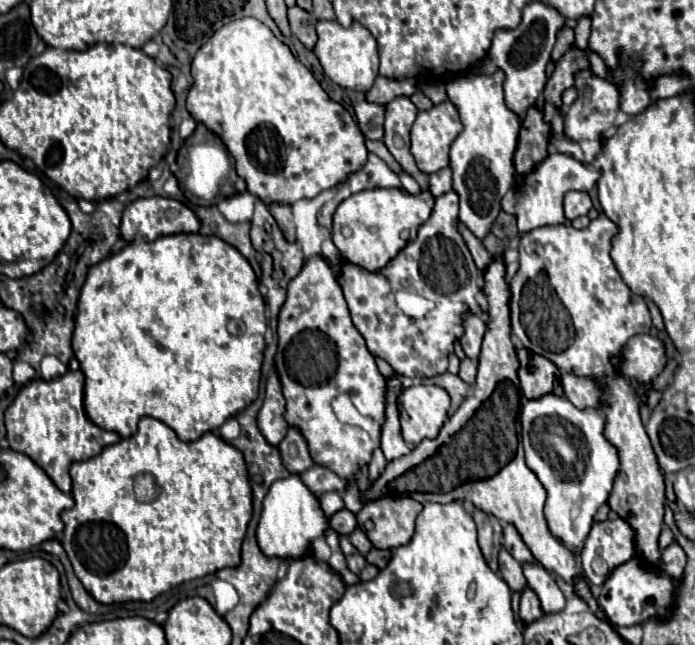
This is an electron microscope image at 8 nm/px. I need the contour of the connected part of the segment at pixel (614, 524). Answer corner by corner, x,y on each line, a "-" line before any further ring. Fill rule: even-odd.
623,518
597,522
585,540
581,568
591,586
601,586
613,568
625,564
635,554
635,532
629,522
-
597,564
601,566
599,570
595,570

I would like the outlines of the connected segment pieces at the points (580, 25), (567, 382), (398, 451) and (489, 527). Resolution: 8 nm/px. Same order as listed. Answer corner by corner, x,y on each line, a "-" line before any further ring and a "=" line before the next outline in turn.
583,16
577,20
575,26
575,44
581,50
587,50
587,40
589,40
589,16
=
563,374
561,386
563,386
563,394
575,406
601,408
601,402
597,402
597,382
589,382
587,378
577,378
573,374
=
391,378
389,382
389,394
387,394
387,420
385,426
381,430
381,450
385,454
387,460
397,460
405,454
411,452
411,448
407,446
407,442
401,436
401,426
399,426
399,412
397,412
397,396
401,388
401,380
399,378
=
475,510
473,520
477,524
477,532
479,532
479,546
483,552
483,558
487,562
487,566
497,572
497,552
501,548
501,522
497,518
493,518
493,514
485,514
481,510

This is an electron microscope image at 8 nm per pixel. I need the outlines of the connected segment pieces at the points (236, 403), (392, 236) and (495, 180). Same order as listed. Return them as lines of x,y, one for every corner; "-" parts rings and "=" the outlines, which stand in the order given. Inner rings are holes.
171,234
161,236
155,242
145,244
127,244
121,252
111,254
109,258
101,260
89,270
89,276
81,288
77,318
75,318
75,332
73,332
73,352
81,364
81,372
85,374
85,390
83,390
83,406
87,416
103,430
117,432
121,438
129,438
137,432
137,422
143,416
153,416
165,422
179,440
191,442
201,438
205,432
217,430
227,418
235,416
243,408
247,408
257,398
259,378
261,378
261,362
263,362
263,336
267,330
265,318
265,302
259,294
257,276
251,264
241,256
239,250
233,250
221,238
205,238
201,234
-
235,322
235,332
229,332
229,324
=
373,188
357,192
343,200
333,214
333,244
345,260
367,270
379,270
385,262
389,262
389,258
403,250
409,240
415,238
421,222
431,216
433,202
435,198
427,190
421,190
419,194
409,194
399,188
=
497,70
493,76
467,74
447,82
449,100
455,104
463,124
463,132
451,144
449,152
453,190
459,196
459,220
479,240
491,232
501,212
501,198
515,184
513,154
517,150
521,124
505,106
503,78
501,70

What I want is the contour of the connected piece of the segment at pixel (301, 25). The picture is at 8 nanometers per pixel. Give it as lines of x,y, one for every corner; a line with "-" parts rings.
291,6
287,8
287,18
289,18
289,24
291,24
291,32
307,46
313,50
313,42
317,42
317,34
313,30
315,26
315,20
313,20
313,14
299,8
299,6

